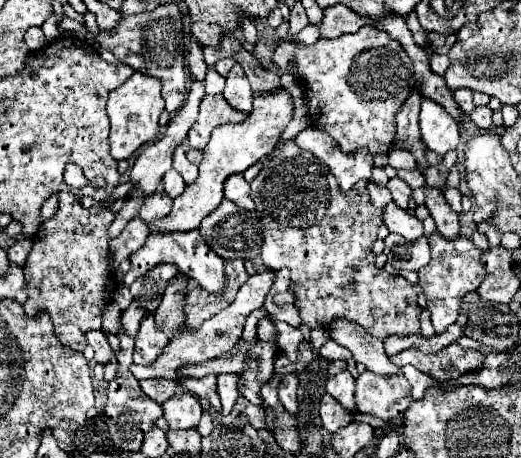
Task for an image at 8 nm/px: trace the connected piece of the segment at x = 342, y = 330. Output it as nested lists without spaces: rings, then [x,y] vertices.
[[[340,318],[338,322],[330,324],[330,338],[336,344],[348,348],[354,360],[362,362],[370,372],[384,374],[384,376],[400,374],[400,368],[388,360],[382,342],[366,334],[362,326],[354,326],[352,322],[346,322],[344,318]]]

